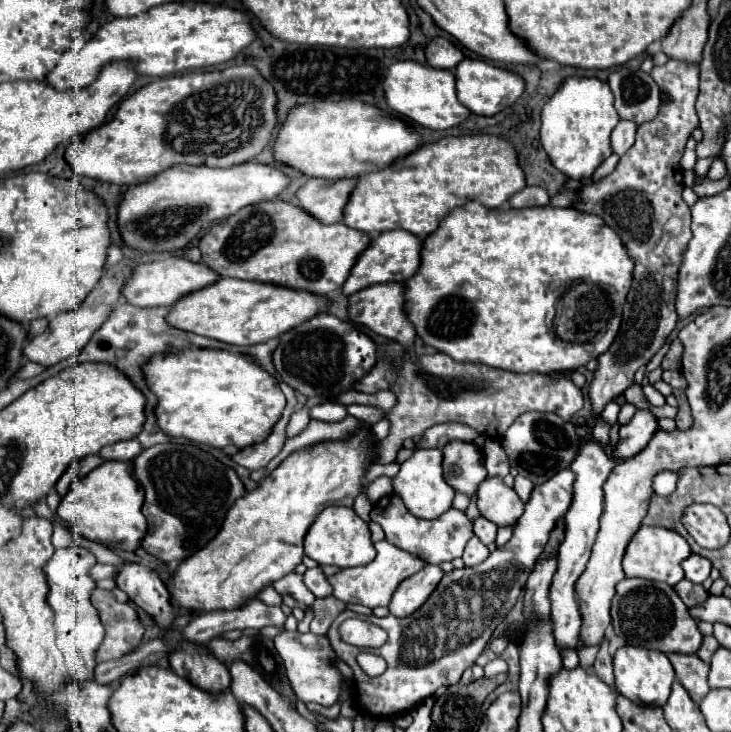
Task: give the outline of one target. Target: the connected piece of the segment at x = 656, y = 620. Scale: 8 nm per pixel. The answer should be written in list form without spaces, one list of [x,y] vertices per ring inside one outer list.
[[[624,578],[616,586],[616,596],[612,600],[612,626],[616,636],[624,638],[626,644],[664,654],[696,654],[702,644],[702,634],[674,588],[644,578]]]

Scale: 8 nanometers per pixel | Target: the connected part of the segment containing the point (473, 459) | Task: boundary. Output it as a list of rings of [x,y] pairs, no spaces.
[[[452,440],[444,446],[444,480],[456,492],[474,496],[480,482],[486,478],[486,468],[480,450],[472,442]]]

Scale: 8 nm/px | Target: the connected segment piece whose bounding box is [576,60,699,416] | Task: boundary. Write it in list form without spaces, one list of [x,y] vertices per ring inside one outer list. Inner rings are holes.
[[[668,60],[664,66],[656,66],[650,76],[672,96],[672,104],[660,106],[660,112],[654,120],[638,126],[636,142],[620,158],[612,174],[578,190],[582,202],[576,206],[584,212],[600,216],[608,226],[612,226],[626,244],[630,258],[636,262],[632,288],[624,304],[620,332],[612,346],[598,358],[600,366],[594,372],[596,380],[590,384],[590,400],[596,416],[614,396],[620,396],[634,382],[636,370],[650,362],[650,358],[674,330],[678,320],[674,304],[678,270],[692,236],[690,206],[682,200],[684,182],[678,162],[690,132],[699,126],[694,110],[698,96],[698,66]],[[636,194],[644,196],[650,210],[638,210]]]

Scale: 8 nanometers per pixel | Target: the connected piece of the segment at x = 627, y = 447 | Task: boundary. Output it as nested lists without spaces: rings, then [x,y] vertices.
[[[638,408],[634,418],[626,426],[620,426],[620,442],[612,454],[614,460],[632,458],[634,454],[646,448],[646,444],[656,432],[658,432],[658,418],[650,410]]]

